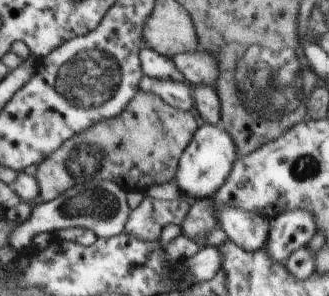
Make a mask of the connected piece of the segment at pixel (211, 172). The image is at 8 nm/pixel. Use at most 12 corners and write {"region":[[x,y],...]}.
{"region":[[204,123],[175,184],[193,202],[215,193],[237,158],[231,135]]}

